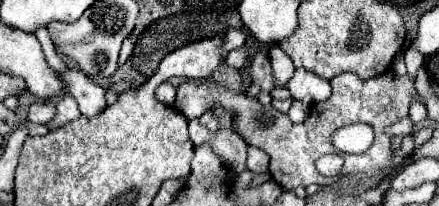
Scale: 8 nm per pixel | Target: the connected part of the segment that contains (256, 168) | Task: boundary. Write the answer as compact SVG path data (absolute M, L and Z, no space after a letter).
M248 147L248 169L252 173L266 173L268 171L268 157L256 147Z

